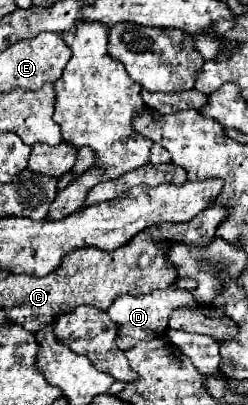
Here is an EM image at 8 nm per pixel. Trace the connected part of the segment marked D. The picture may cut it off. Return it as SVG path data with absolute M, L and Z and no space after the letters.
M168 287L162 291L150 291L146 295L120 295L108 309L110 319L118 325L118 335L116 335L118 349L128 351L138 341L154 339L160 333L164 333L168 329L168 319L172 315L172 311L176 311L180 307L196 307L196 299L186 289Z

